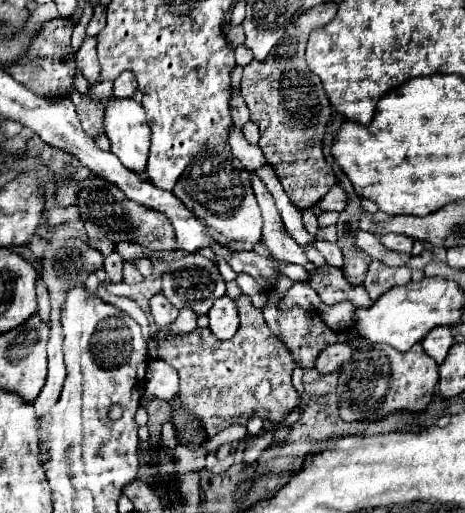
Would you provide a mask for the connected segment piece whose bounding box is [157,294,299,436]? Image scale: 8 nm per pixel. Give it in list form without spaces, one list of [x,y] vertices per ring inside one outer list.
[[[241,294],[235,302],[241,322],[231,340],[215,338],[209,328],[195,328],[185,336],[161,340],[157,350],[159,358],[177,368],[181,380],[179,398],[203,422],[209,436],[235,424],[247,426],[251,416],[283,422],[299,402],[291,384],[293,356],[279,338],[269,334],[261,308],[255,308],[247,294]]]

